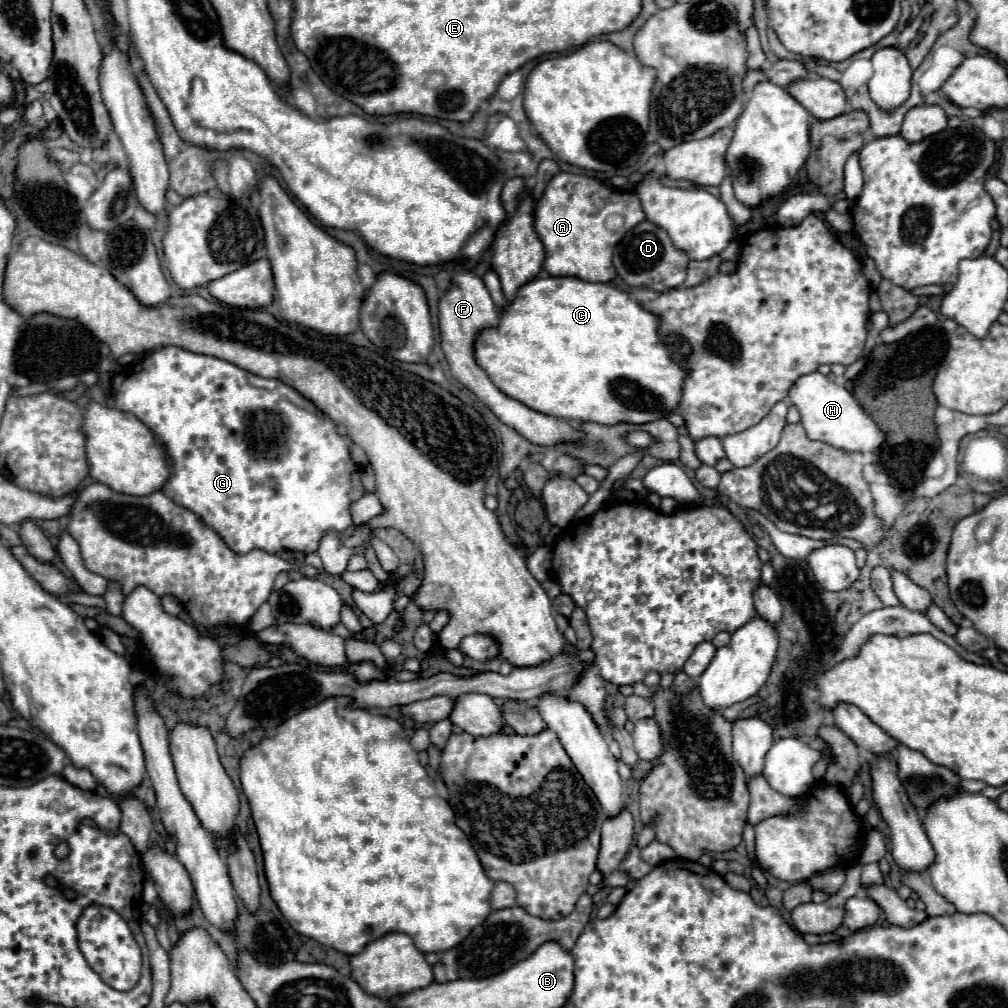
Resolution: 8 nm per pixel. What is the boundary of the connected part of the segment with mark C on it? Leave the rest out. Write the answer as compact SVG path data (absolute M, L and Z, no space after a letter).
M537 277L523 285L515 297L515 301L503 309L501 321L493 329L481 331L481 335L475 341L475 359L477 363L487 371L491 381L509 397L521 401L529 409L535 409L539 413L551 415L551 417L561 417L561 419L579 419L579 421L593 421L601 425L617 425L617 423L633 423L633 425L643 425L657 421L661 417L669 417L671 413L677 413L679 401L681 401L681 385L683 379L687 377L687 369L679 365L675 355L679 357L689 357L691 349L685 341L669 345L663 341L659 335L659 317L647 309L643 309L637 301L633 301L623 289L611 285L611 283L589 283L579 277Z

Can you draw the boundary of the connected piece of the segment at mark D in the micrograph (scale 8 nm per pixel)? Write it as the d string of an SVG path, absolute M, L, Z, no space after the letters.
M643 221L637 227L633 227L615 247L613 265L617 269L617 275L631 287L647 287L657 293L663 289L679 289L685 281L685 271L689 265L689 257L685 251L677 249L665 229L657 227L655 223Z

